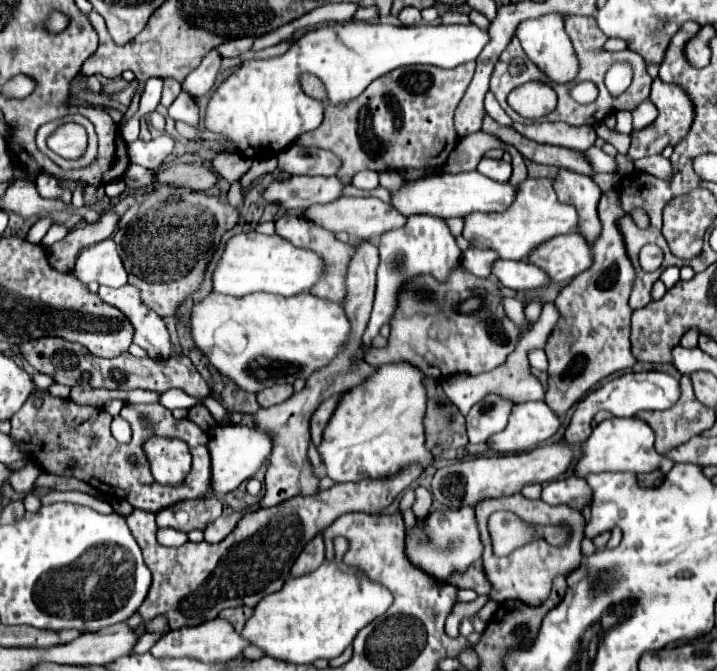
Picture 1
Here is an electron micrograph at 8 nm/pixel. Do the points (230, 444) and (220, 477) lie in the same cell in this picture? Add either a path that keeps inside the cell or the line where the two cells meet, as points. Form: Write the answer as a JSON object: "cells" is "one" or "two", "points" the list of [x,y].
{"cells":"one","points":[[224,475]]}

